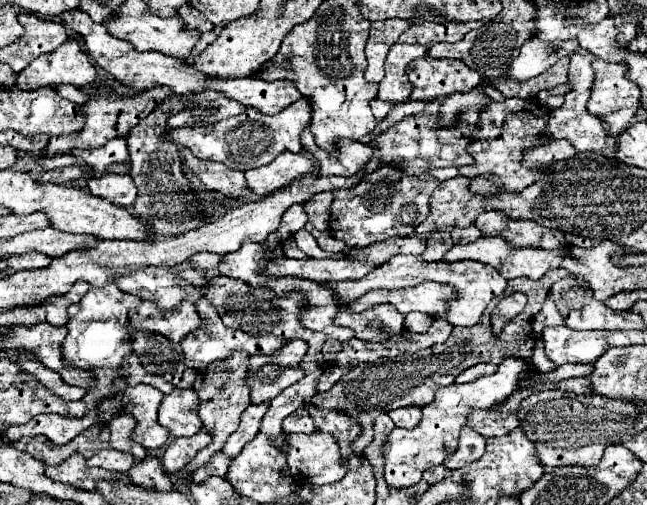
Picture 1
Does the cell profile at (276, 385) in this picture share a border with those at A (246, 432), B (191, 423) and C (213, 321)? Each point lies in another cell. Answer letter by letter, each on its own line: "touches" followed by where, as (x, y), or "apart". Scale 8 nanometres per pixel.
A: touches (259, 403)
B: apart
C: touches (270, 353)

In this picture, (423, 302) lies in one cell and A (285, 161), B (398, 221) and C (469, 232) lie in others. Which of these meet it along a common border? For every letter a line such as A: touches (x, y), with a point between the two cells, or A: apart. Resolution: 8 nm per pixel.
A: apart
B: apart
C: apart

